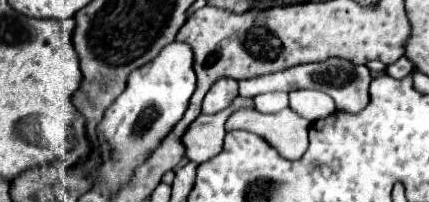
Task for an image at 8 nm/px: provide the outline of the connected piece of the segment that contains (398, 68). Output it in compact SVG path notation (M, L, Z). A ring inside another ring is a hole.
M401 56L397 62L393 62L385 68L385 74L389 74L391 78L405 78L405 74L409 74L411 70L413 70L411 62L405 56Z

